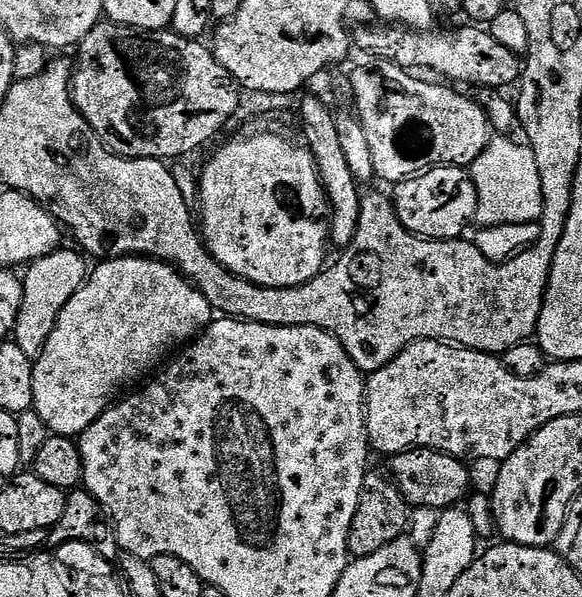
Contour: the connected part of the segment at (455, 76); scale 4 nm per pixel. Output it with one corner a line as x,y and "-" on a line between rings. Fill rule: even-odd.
360,26
354,32
354,44
358,49
369,52
372,58
376,60
388,60
391,64
396,64
400,68
409,70
420,70
416,68
425,68
428,72
437,72
440,77
448,82
460,84
474,84
479,88
494,88
507,90
512,84
515,85
522,75
522,56
521,53
514,50
506,50
498,38
492,36
491,31
485,30
480,26
468,26
472,28
460,28
457,32
436,32
429,30
427,32
417,32
409,30
403,26
380,26
384,28
372,28
373,26

